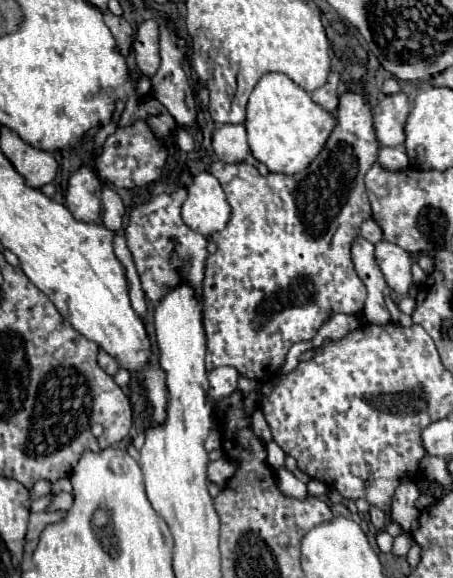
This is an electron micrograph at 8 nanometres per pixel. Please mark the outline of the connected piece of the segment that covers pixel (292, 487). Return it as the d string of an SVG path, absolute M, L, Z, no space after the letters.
M285 466L277 470L277 478L279 478L279 488L283 490L283 494L287 494L291 498L305 498L307 496L305 484L293 472L289 472Z

